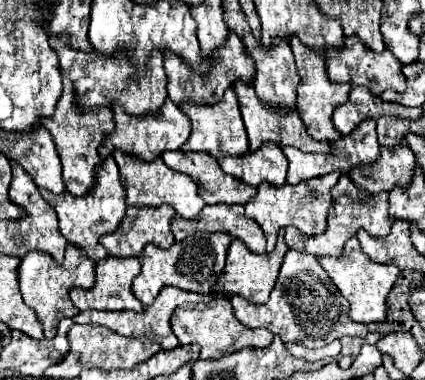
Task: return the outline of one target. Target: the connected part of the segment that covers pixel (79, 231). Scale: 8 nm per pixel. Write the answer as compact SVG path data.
M112 157L102 161L98 181L96 181L96 187L92 189L92 193L88 193L84 197L74 197L74 195L68 195L68 193L54 195L46 189L40 189L40 193L56 209L58 219L60 219L60 233L70 245L84 251L84 255L88 255L94 263L108 257L106 249L98 243L98 239L102 235L108 235L108 233L116 231L116 227L120 227L120 223L124 221L124 215L126 215L124 187L120 183L120 173L118 173L116 161Z

